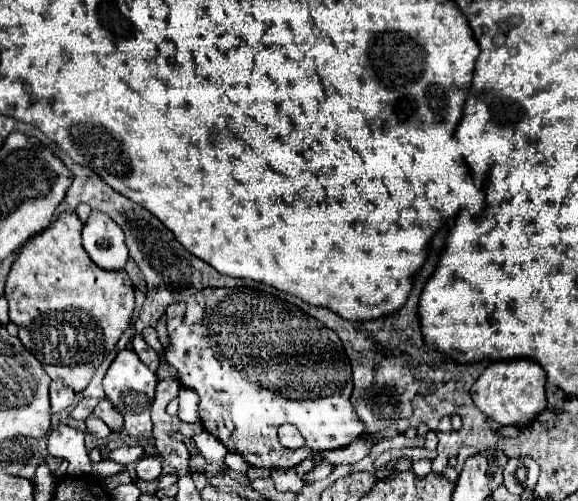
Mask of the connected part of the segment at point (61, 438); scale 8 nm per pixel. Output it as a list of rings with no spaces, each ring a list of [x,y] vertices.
[[[64,423],[48,433],[48,453],[68,461],[67,475],[70,477],[86,475],[92,469],[92,461],[84,447],[84,433]]]

